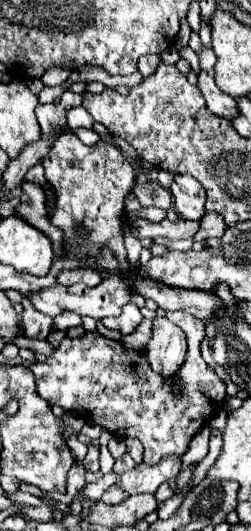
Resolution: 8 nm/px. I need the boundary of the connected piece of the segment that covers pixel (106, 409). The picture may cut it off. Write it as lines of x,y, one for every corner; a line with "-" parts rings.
185,314
185,322
187,322
187,356
185,356
185,366
181,366
181,382
177,382
177,386
161,386
161,378
157,378
157,374
153,376
153,370
149,370
149,362
145,358
143,352
127,352
119,340
109,340
95,334
85,334
83,338
63,338
63,342
59,344
59,348
53,352
51,358
47,358
43,364
33,362
27,364
31,368
31,372
35,374
35,382
37,382
37,394
41,398
45,398
51,406
61,406
67,412
79,414
81,418
91,418
91,422
105,426
105,430
109,430
115,436
133,436
137,438
143,448
145,448
145,464
155,466
163,456
167,454
185,454
189,448
191,438
197,434
197,430
209,422
215,414
215,402
217,402
217,410
221,410
225,406
225,382
215,374
215,370
203,360
201,356
201,342
205,338
205,326
203,322
197,322
195,318
189,318
189,314

